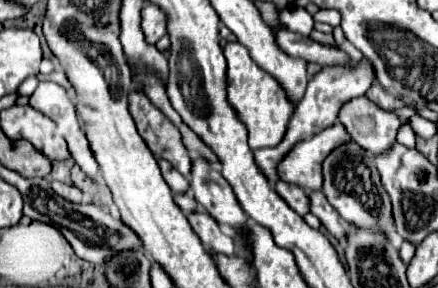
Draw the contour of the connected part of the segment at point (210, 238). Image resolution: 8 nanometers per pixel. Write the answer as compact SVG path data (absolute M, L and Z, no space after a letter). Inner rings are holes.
M203 210L193 212L187 216L187 220L189 220L191 228L195 230L195 234L201 238L201 242L209 254L215 254L215 258L219 254L235 256L233 238L211 216L207 216L207 212L203 212Z

